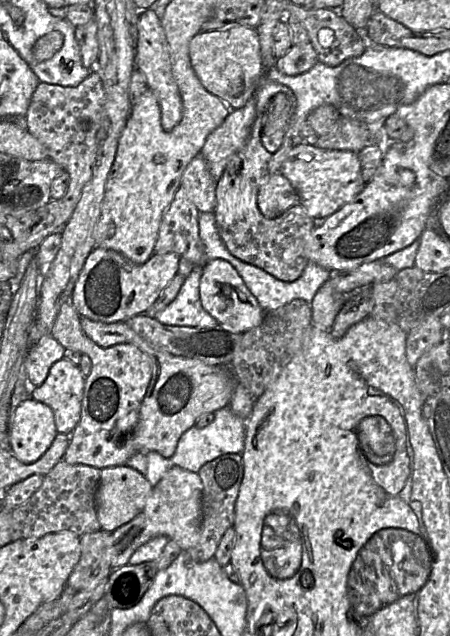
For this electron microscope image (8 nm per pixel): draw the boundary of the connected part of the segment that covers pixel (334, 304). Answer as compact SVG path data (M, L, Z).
M327 280L310 303L312 325L321 330L330 330L345 302L345 296L346 294L336 291L331 281Z

